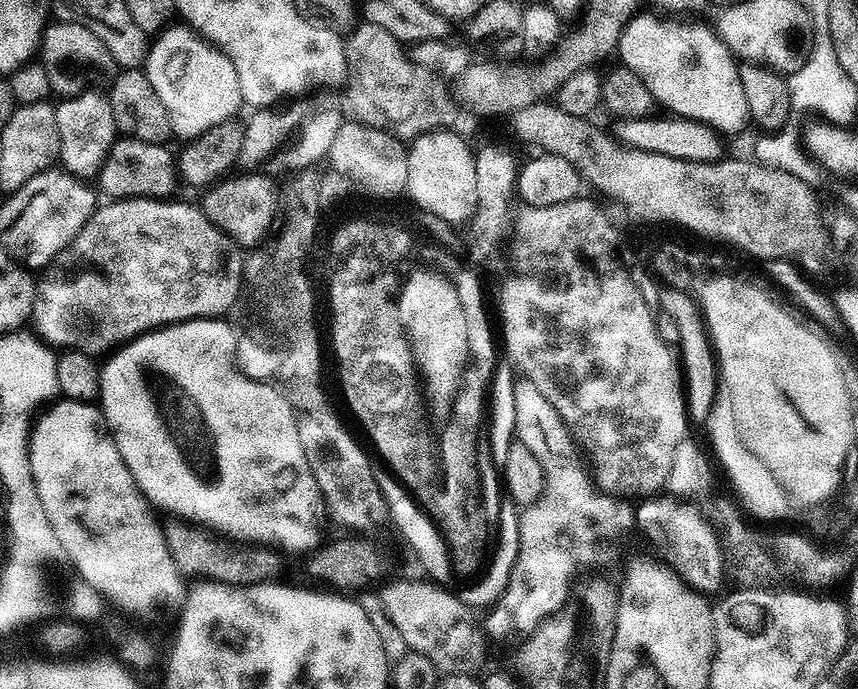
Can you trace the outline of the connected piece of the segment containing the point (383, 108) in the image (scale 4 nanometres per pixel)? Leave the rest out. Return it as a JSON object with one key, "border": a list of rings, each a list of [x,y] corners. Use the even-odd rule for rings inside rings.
{"border":[[[367,22],[357,23],[344,40],[344,57],[348,75],[346,87],[343,89],[345,92],[342,108],[347,115],[348,112],[352,115],[349,117],[355,123],[381,128],[401,141],[411,142],[428,132],[447,129],[455,122],[458,105],[450,95],[449,85],[436,73],[414,63],[405,45],[396,40],[394,34],[390,34],[390,30],[382,30],[382,26],[374,26]]]}

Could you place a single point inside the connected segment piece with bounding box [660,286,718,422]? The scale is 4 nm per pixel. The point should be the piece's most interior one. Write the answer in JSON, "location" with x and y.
{"location":[697,356]}

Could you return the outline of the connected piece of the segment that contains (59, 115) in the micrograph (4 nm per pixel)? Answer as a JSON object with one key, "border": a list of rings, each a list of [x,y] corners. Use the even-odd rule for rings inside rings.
{"border":[[[93,90],[84,92],[80,96],[61,99],[59,103],[55,105],[59,163],[63,171],[70,173],[71,176],[95,177],[112,145],[118,139],[114,114],[110,110],[108,101],[99,91]]]}

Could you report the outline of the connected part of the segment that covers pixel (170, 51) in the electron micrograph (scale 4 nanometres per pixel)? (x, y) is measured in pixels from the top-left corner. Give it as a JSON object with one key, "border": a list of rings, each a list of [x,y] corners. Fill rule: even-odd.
{"border":[[[169,26],[151,41],[146,61],[146,71],[150,78],[150,86],[154,86],[154,94],[162,98],[162,106],[166,106],[166,114],[170,114],[170,126],[177,137],[191,138],[200,136],[224,119],[231,119],[242,108],[238,76],[234,74],[234,66],[226,54],[222,54],[214,45],[196,35],[187,26]]]}

